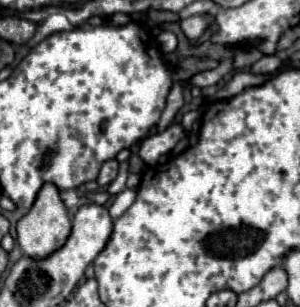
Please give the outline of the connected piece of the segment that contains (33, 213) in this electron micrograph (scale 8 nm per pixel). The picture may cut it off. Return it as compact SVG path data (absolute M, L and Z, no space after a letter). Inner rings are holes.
M44 183L44 187L40 189L40 195L36 195L36 203L18 221L16 231L18 231L18 243L28 257L42 259L64 245L64 241L70 235L70 215L68 215L66 205L60 199L60 191L56 191L52 183Z

